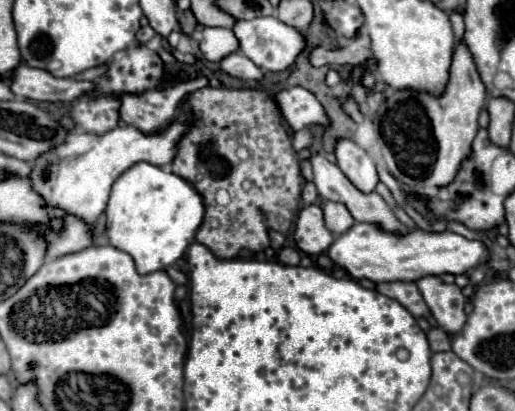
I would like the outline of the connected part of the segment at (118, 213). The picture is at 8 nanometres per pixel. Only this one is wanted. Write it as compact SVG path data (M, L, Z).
M141 161L141 163L135 163L131 169L127 169L113 183L111 199L109 199L105 213L107 213L105 237L107 237L109 245L129 253L137 265L137 271L141 275L145 275L145 273L153 273L153 271L169 267L187 251L187 247L195 241L195 233L197 233L199 225L203 223L205 205L203 205L203 197L189 181L185 181L183 177L179 177L171 171L165 171L157 165Z

